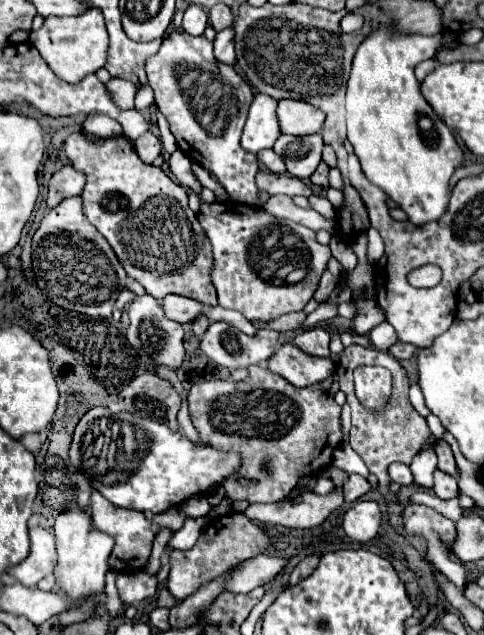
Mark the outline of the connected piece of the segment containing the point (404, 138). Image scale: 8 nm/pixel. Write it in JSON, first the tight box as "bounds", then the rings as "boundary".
{"bounds":[346,28,464,226],"boundary":[[[382,28],[372,32],[356,50],[352,60],[352,72],[348,78],[348,92],[346,92],[346,114],[348,114],[348,140],[354,146],[354,154],[362,164],[364,176],[382,188],[390,200],[394,200],[406,214],[414,226],[422,226],[428,222],[438,220],[452,196],[450,178],[456,168],[462,166],[464,152],[458,146],[450,128],[438,118],[438,114],[430,108],[430,104],[420,94],[420,84],[414,78],[414,66],[422,60],[428,60],[436,54],[440,46],[446,42],[454,42],[456,36],[402,36],[392,34],[390,30]]]}

